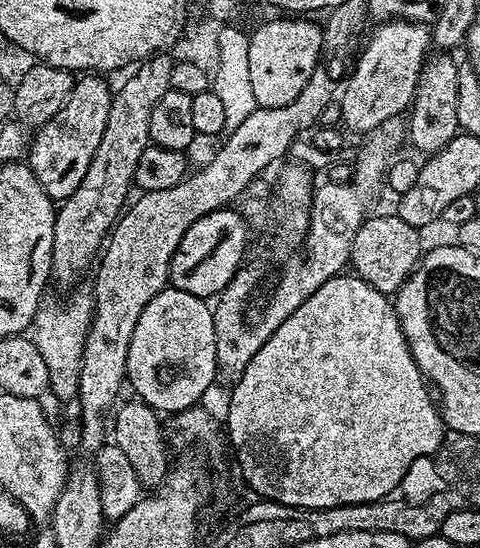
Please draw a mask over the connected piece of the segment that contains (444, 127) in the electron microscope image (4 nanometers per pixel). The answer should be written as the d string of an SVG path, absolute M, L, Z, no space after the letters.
M440 51L429 56L420 69L416 83L416 94L410 106L412 122L406 125L406 137L418 152L431 155L442 151L456 134L461 132L458 123L458 61L447 52Z

